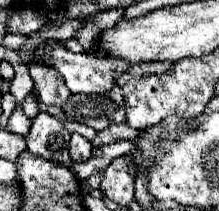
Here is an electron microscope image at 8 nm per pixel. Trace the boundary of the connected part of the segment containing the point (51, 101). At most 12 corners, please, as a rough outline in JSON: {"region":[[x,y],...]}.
{"region":[[32,64],[34,90],[46,106],[70,98],[62,76],[46,64]]}

